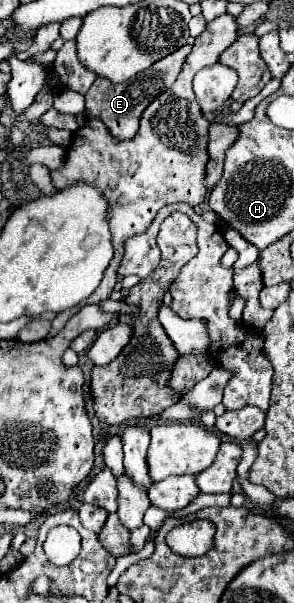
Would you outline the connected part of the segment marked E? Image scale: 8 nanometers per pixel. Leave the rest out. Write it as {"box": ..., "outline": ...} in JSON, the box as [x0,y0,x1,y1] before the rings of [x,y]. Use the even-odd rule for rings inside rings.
{"box":[86,45,192,141],"outline":[[[190,45],[180,47],[178,51],[170,53],[168,57],[160,59],[158,63],[154,63],[150,69],[146,69],[146,71],[138,73],[136,77],[128,79],[126,83],[110,83],[108,79],[98,77],[86,93],[86,113],[90,117],[102,119],[102,123],[106,125],[110,135],[116,137],[118,141],[132,139],[138,133],[142,111],[152,103],[152,99],[156,99],[160,93],[164,93],[166,89],[170,89],[174,85],[174,81],[176,81],[178,73],[182,71],[184,59],[188,57],[190,49],[192,49]]]}

